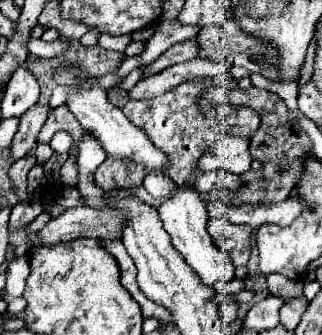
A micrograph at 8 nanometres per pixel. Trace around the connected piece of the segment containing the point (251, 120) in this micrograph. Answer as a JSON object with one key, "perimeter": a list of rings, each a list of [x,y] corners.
{"perimeter":[[[219,75],[215,79],[195,79],[195,81],[185,81],[177,85],[175,89],[169,89],[167,93],[153,97],[149,101],[127,101],[123,107],[123,113],[129,121],[133,121],[135,127],[143,129],[147,137],[155,143],[157,149],[163,149],[167,153],[167,161],[171,161],[171,169],[167,171],[169,177],[177,183],[183,185],[191,177],[191,173],[197,169],[199,157],[219,139],[225,135],[239,135],[239,137],[253,137],[255,129],[259,129],[259,113],[247,107],[231,105],[231,103],[221,103],[209,113],[201,113],[199,99],[205,89],[211,87],[221,87],[221,89],[235,89],[237,79],[231,75]]]}

